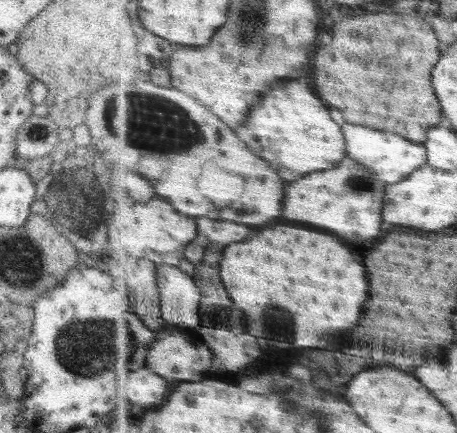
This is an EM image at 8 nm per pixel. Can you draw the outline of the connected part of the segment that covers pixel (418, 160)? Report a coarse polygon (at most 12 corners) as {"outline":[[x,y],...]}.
{"outline":[[346,124],[349,157],[389,185],[428,162],[425,143]]}

